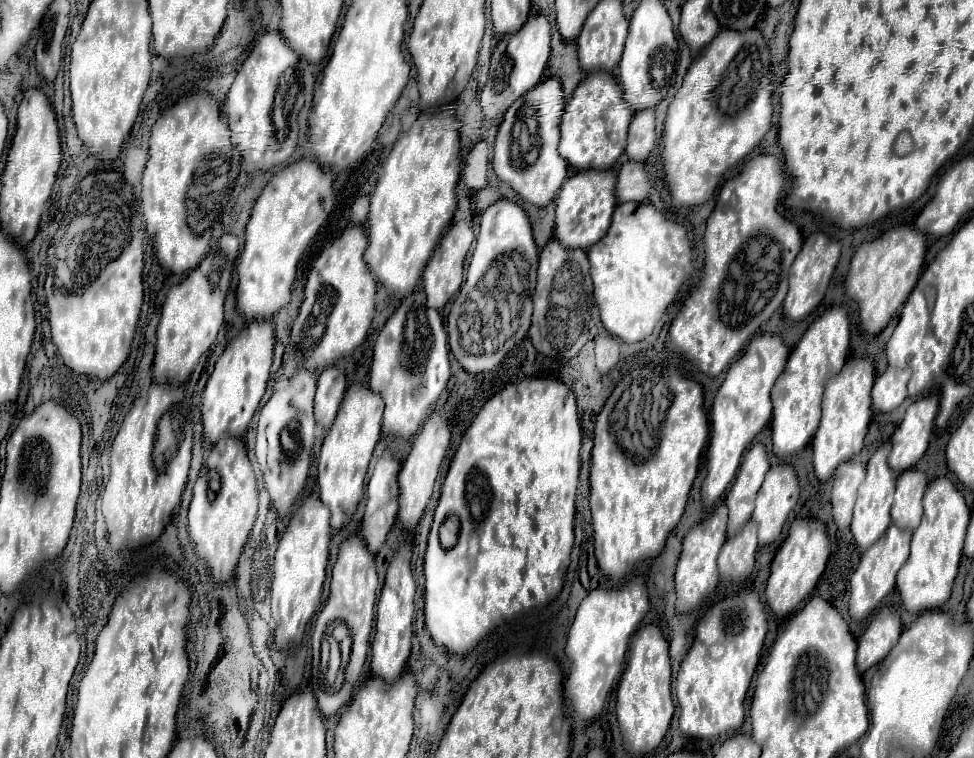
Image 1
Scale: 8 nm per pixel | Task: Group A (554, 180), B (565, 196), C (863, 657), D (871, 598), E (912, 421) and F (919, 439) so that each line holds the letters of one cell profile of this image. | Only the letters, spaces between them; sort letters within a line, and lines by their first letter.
A
B
C
D
E F

